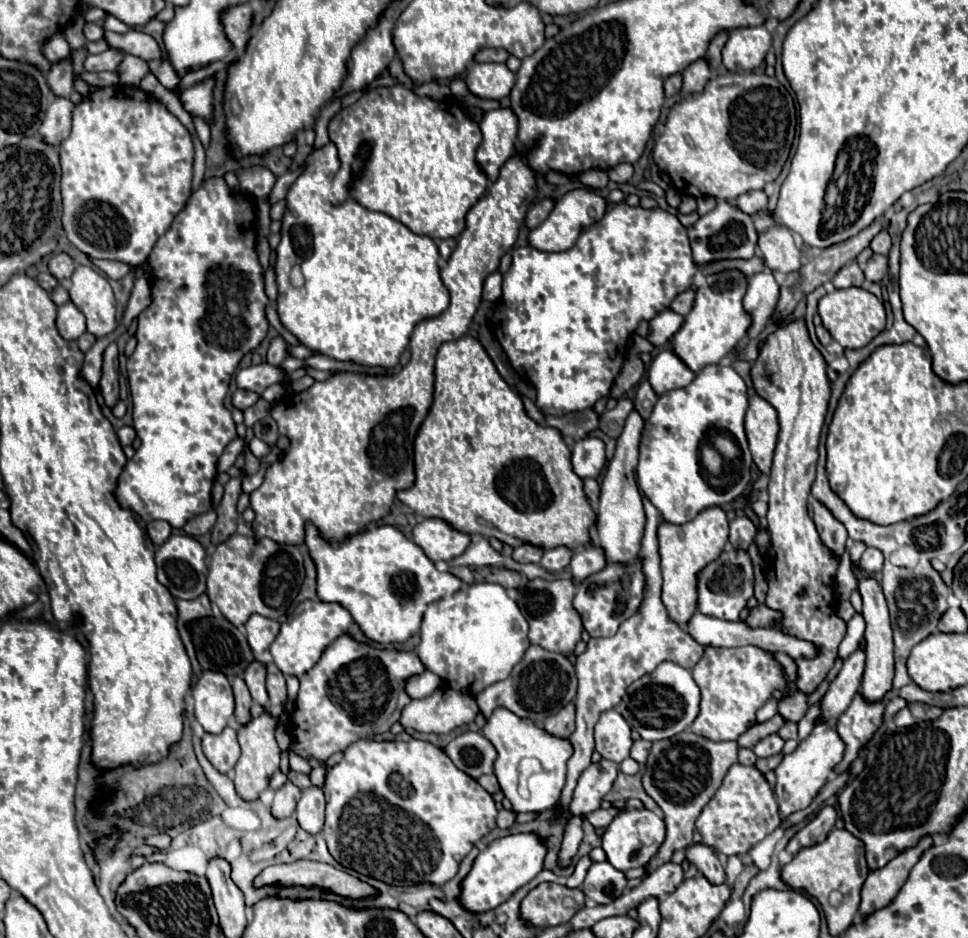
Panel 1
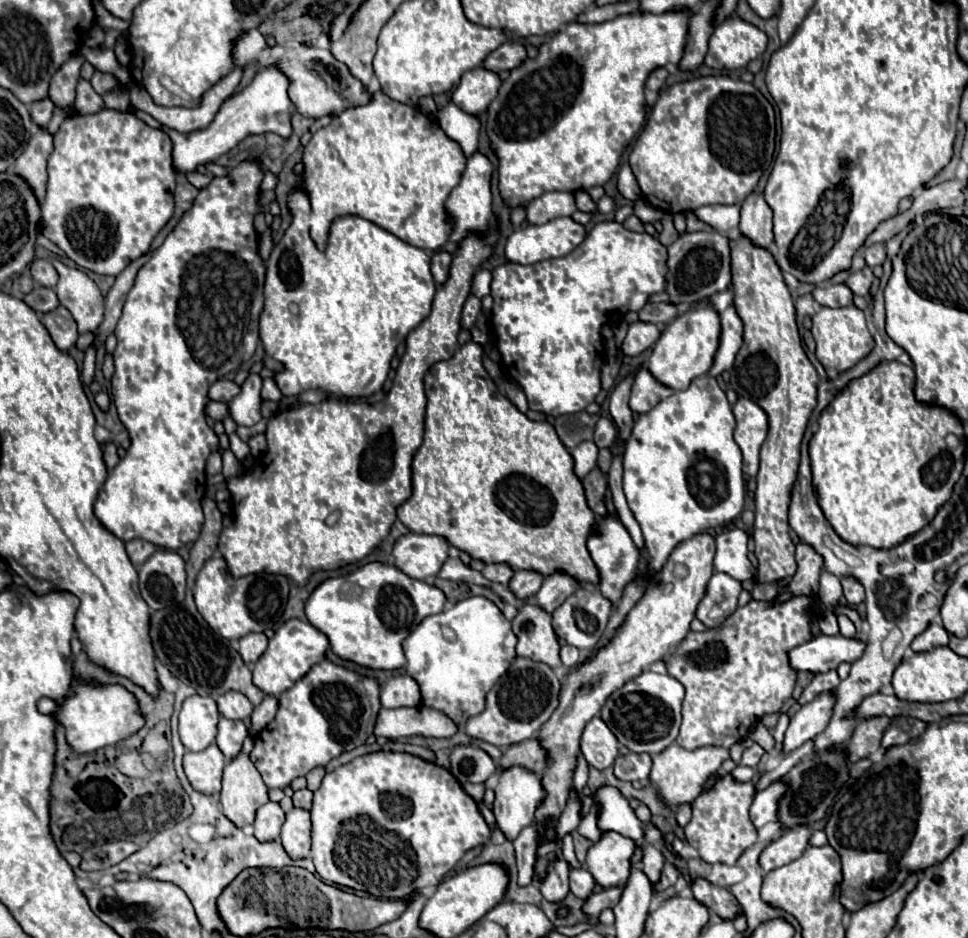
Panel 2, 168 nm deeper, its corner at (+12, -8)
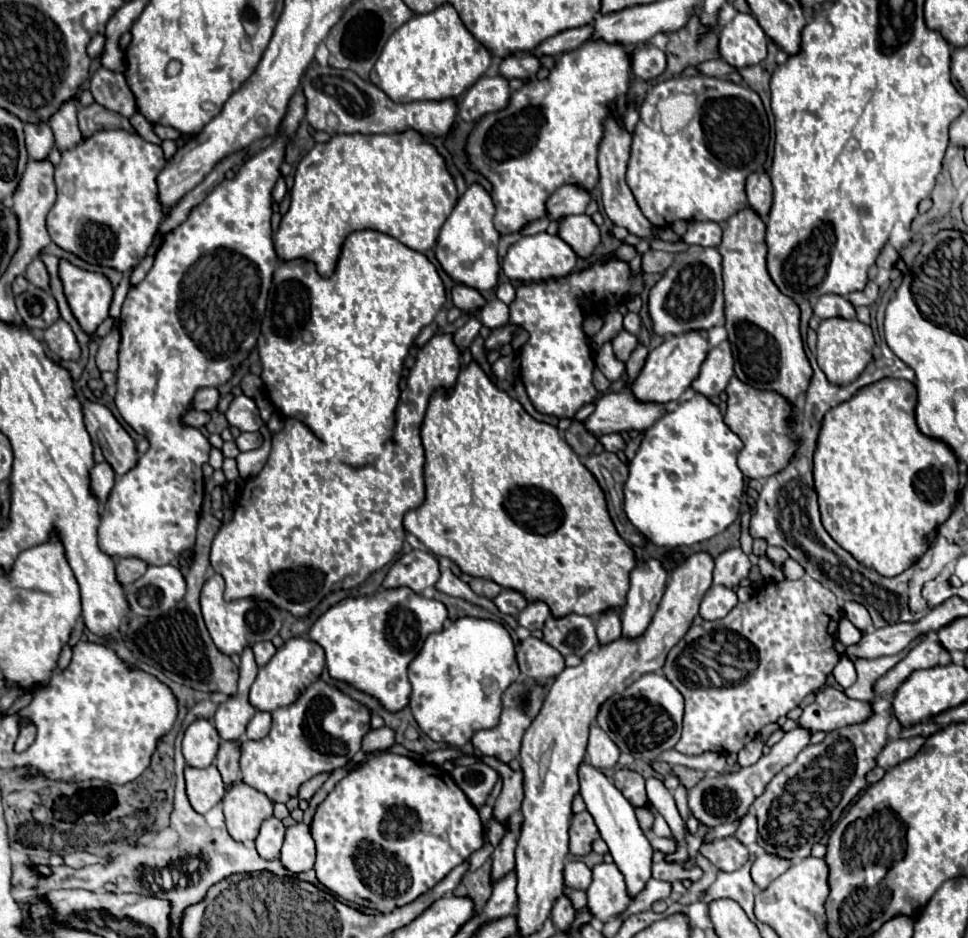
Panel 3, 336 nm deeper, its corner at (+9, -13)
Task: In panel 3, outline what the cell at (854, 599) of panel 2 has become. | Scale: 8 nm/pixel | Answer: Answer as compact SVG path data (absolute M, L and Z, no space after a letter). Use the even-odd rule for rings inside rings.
M847 601L847 603L843 605L843 611L845 611L845 617L847 617L859 631L865 631L865 629L871 625L871 617L869 617L867 609L865 609L861 603Z

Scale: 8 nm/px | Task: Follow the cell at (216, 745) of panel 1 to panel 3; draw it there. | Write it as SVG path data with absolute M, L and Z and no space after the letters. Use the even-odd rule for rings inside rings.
M215 765L195 769L195 767L185 767L185 781L187 781L187 797L197 813L207 813L211 807L221 803L225 785L223 779L219 777L219 769Z

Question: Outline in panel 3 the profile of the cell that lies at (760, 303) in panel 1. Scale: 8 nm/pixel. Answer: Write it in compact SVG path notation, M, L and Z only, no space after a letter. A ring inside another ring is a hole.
M723 341L717 347L713 347L701 365L699 377L693 381L693 391L703 393L707 397L719 395L725 387L727 381L733 377L733 353L731 353L731 343Z

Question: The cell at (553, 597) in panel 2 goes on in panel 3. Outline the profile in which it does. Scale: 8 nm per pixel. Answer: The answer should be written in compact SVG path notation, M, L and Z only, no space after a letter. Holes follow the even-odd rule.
M531 601L517 617L521 627L527 627L529 631L541 631L547 617L551 617L551 609L543 601Z

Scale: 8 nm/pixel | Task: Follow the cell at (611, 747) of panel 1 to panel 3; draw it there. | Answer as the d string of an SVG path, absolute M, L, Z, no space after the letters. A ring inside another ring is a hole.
M597 723L591 725L587 757L591 765L597 769L613 769L619 761L617 745L607 737L607 733L603 733L603 729L599 729Z

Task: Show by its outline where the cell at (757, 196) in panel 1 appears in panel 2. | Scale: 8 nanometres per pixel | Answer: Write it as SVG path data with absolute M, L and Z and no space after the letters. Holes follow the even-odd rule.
M712 204L712 206L704 206L698 208L696 218L702 220L704 224L708 224L710 228L714 228L716 232L724 234L732 228L738 226L740 220L740 206L720 206L720 204Z

